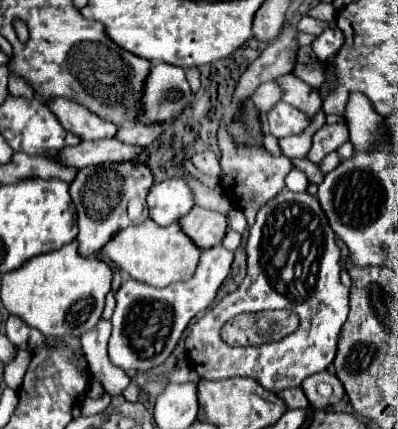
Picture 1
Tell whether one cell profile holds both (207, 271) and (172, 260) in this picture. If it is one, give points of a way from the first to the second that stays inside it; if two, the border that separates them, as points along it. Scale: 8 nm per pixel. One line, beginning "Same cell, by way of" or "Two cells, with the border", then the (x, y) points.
Two cells, with the border (126, 278), (133, 278), (138, 282), (143, 282), (156, 288), (166, 288), (166, 286), (174, 282), (189, 280), (196, 271), (201, 251)

